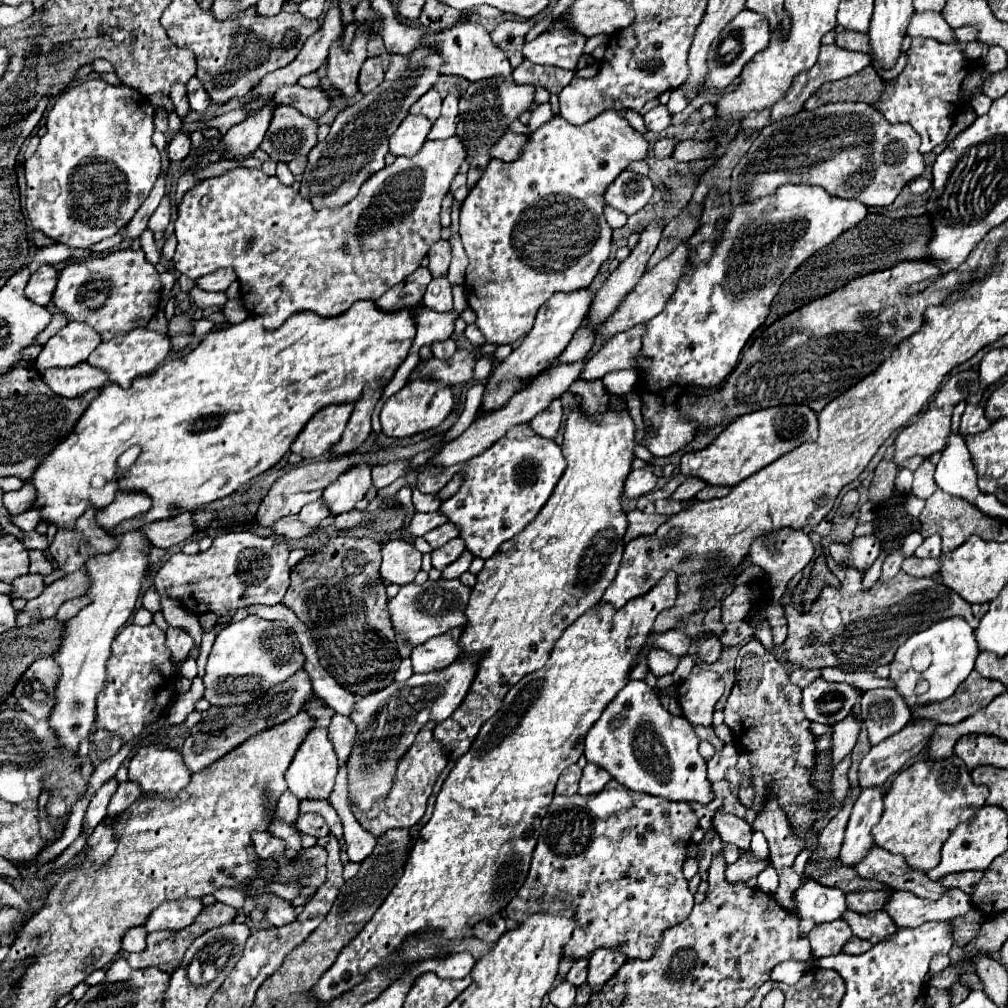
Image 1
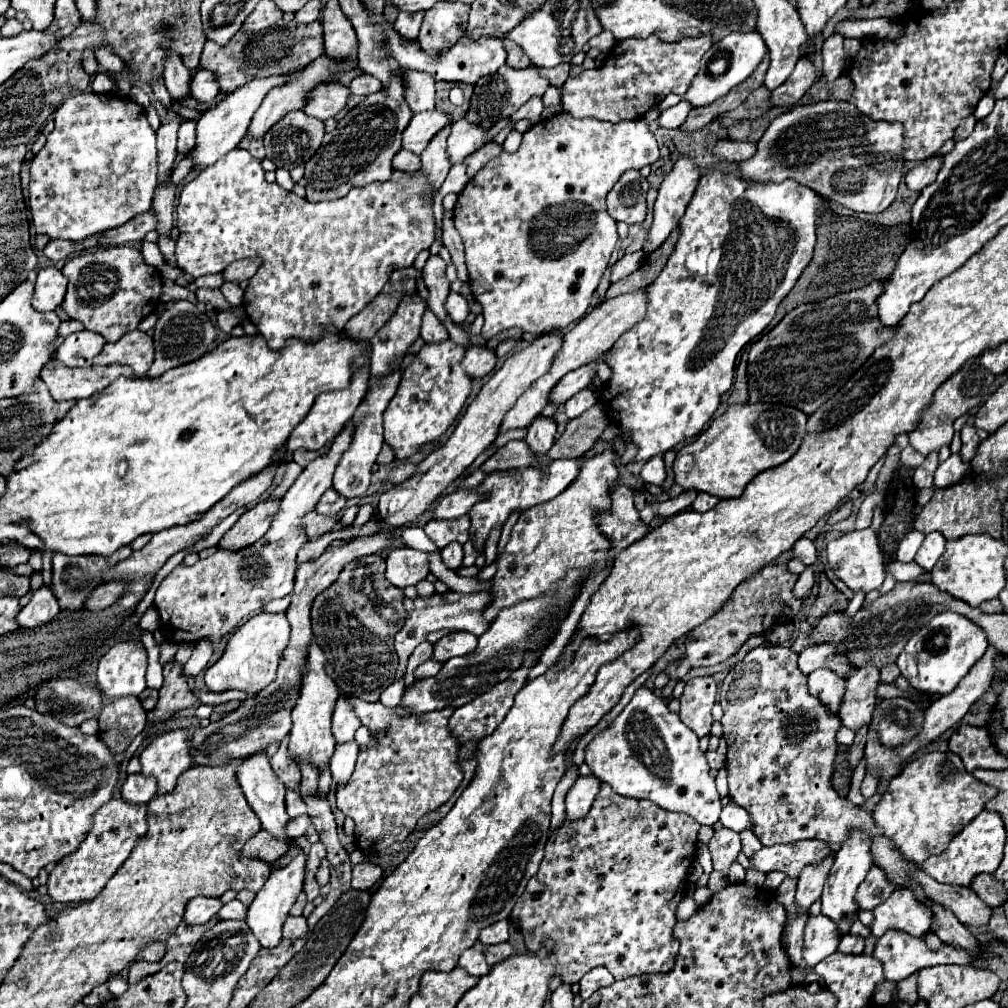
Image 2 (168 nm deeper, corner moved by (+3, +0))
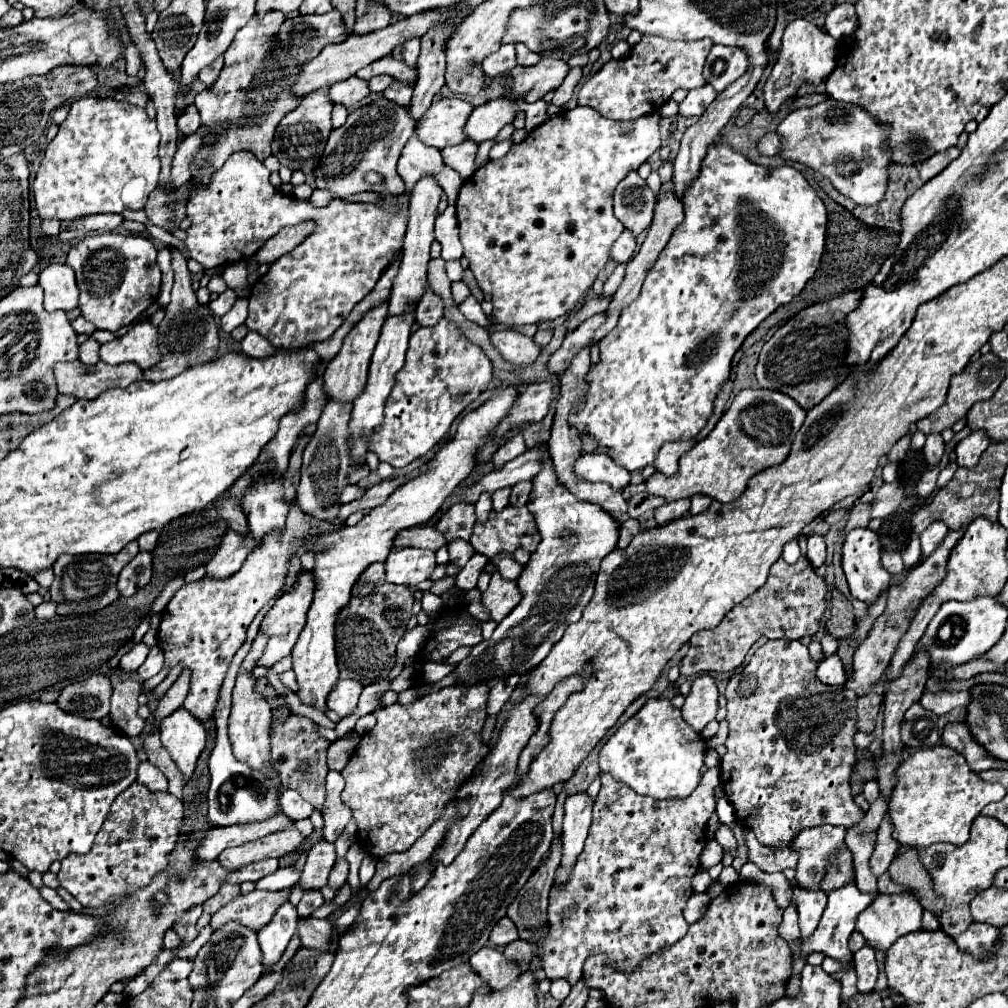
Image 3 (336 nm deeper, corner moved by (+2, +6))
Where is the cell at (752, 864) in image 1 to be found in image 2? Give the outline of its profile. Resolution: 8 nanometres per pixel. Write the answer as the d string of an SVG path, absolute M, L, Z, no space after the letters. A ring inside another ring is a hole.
M804 839L804 841L794 841L794 845L762 847L750 859L750 865L764 873L782 871L788 877L798 879L800 871L806 865L812 865L812 863L816 865L816 861L822 861L822 857L828 857L828 855L834 855L828 843L818 839Z

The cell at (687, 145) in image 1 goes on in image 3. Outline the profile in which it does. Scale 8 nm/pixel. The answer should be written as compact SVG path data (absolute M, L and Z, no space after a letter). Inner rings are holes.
M767 133L767 135L763 135L763 137L757 141L757 149L759 149L761 155L769 155L769 157L777 155L777 151L779 151L779 135L777 135L777 133Z

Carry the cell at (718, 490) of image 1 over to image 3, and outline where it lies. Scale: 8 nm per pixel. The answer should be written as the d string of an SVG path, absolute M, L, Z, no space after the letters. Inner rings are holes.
M693 495L691 497L691 513L693 515L697 515L697 513L703 513L709 505L711 505L711 497L707 497L707 495Z

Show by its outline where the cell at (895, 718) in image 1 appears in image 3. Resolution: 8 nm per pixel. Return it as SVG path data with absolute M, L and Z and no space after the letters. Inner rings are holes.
M913 703L903 717L901 723L901 739L907 747L933 747L939 741L939 727L937 715L927 711L921 703Z

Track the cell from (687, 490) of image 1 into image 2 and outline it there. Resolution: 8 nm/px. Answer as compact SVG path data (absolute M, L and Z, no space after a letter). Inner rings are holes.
M684 491L682 495L678 495L678 497L670 499L670 501L664 501L664 503L660 503L660 505L658 505L658 511L656 511L656 515L666 519L666 517L670 517L670 515L682 513L682 511L690 509L690 505L692 505L692 501L694 501L694 497L696 497L696 495L698 495L696 491Z

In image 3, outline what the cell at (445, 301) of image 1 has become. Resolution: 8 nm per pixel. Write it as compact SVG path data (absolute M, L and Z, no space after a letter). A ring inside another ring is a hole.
M469 295L463 303L459 303L459 311L473 323L481 325L481 327L487 327L489 325L489 317L481 311L481 305L477 303L477 299L473 295Z

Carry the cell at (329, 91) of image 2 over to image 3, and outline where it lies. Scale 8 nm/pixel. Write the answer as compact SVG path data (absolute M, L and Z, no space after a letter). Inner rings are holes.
M349 77L345 81L339 81L339 83L331 85L331 89L329 89L331 101L339 103L343 107L351 107L351 105L359 103L365 95L369 95L367 81L361 81L357 77Z

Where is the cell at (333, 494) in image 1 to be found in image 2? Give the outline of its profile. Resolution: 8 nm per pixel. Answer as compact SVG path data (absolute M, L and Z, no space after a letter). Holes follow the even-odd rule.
M402 361L398 363L398 369L394 369L394 373L390 373L390 377L382 377L382 381L378 381L378 385L370 387L368 395L364 397L364 401L356 409L356 415L352 421L358 421L358 429L354 431L354 441L350 443L350 449L346 449L346 453L342 455L342 461L338 461L338 469L334 471L334 485L332 485L346 499L364 497L364 493L370 485L372 465L376 463L376 457L378 457L382 443L384 443L384 439L382 439L382 413L398 389L398 383L402 379L400 369L402 369Z

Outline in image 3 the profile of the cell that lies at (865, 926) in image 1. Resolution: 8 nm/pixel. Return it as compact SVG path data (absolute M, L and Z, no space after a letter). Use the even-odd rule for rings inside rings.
M971 923L967 931L951 939L963 953L971 953L975 959L989 959L993 955L993 947L999 943L999 937L1001 927L991 927L987 923Z

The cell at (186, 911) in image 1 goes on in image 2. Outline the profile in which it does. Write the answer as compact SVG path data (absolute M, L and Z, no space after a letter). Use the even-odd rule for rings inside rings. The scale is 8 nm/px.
M196 897L188 903L184 921L190 925L208 923L220 911L220 907L222 907L222 901L218 897Z

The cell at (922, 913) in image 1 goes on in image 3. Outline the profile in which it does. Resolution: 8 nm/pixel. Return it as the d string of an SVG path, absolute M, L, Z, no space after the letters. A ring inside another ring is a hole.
M895 893L895 895L879 895L857 921L857 931L865 937L869 947L879 947L887 951L901 935L911 931L919 931L923 927L923 907L911 893Z

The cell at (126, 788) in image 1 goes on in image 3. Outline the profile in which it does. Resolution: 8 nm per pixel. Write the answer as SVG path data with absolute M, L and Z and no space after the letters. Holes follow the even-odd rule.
M149 761L141 763L137 769L137 781L143 783L153 793L165 793L167 791L167 777Z

